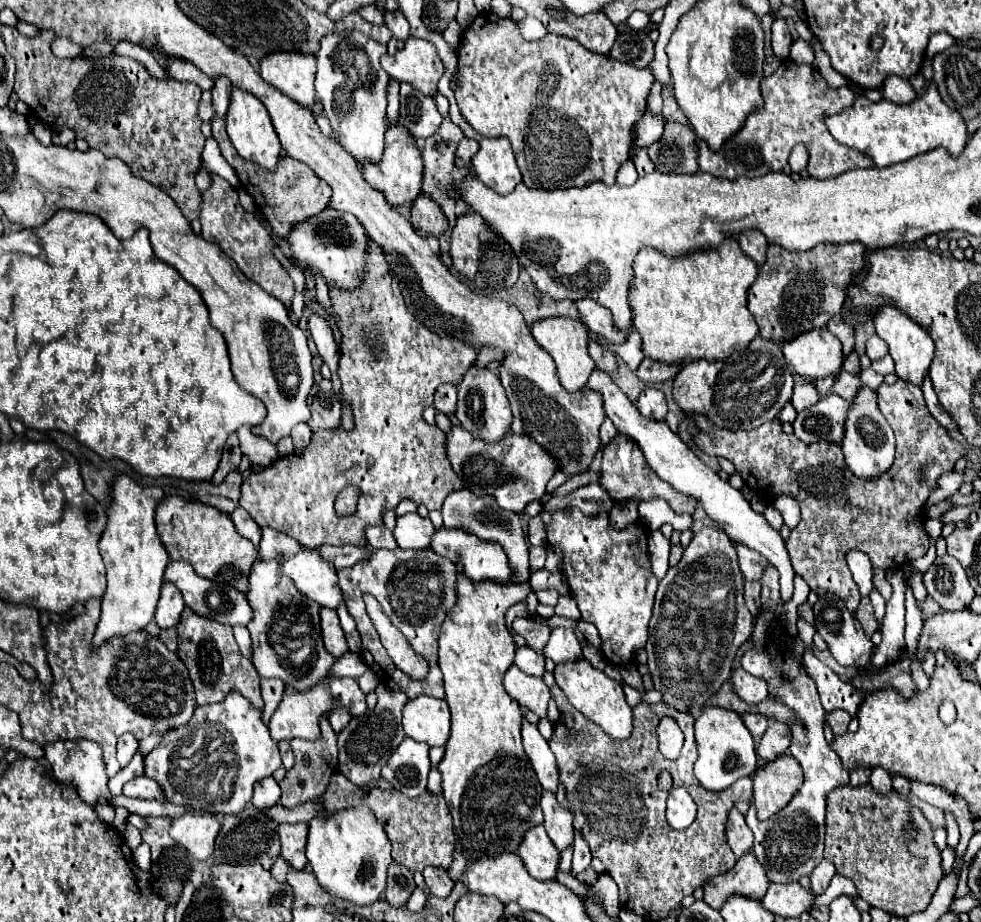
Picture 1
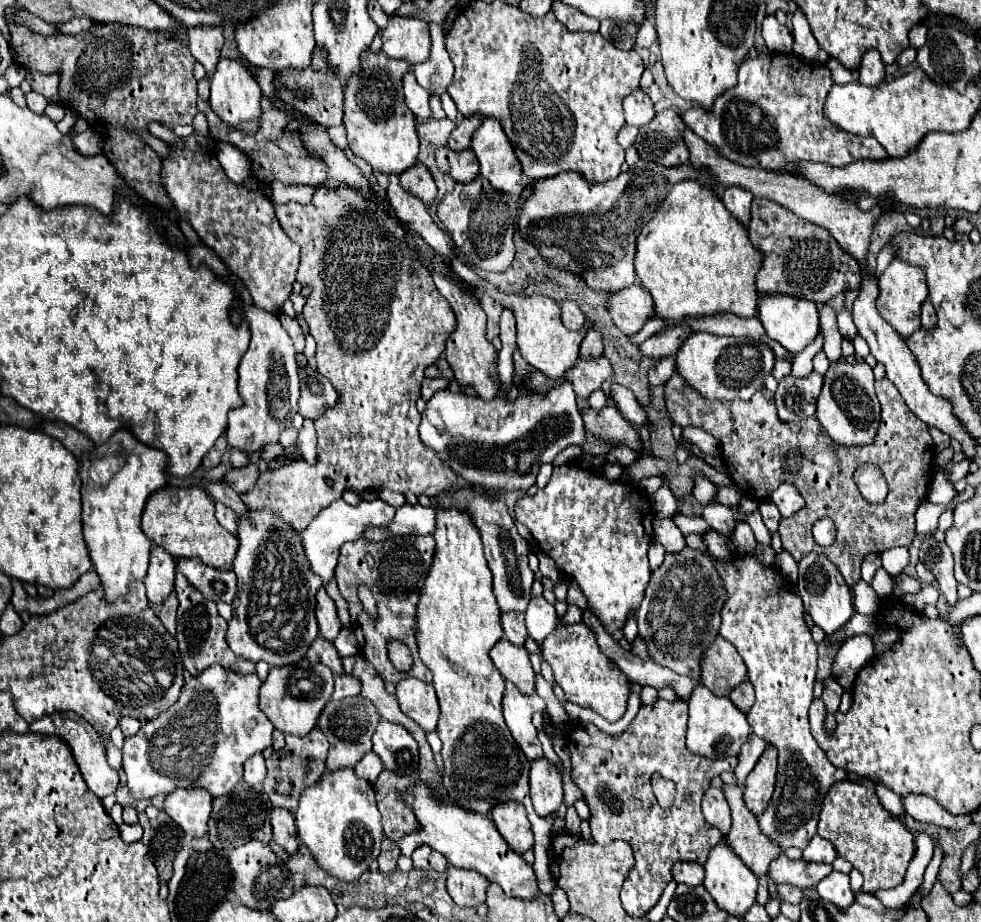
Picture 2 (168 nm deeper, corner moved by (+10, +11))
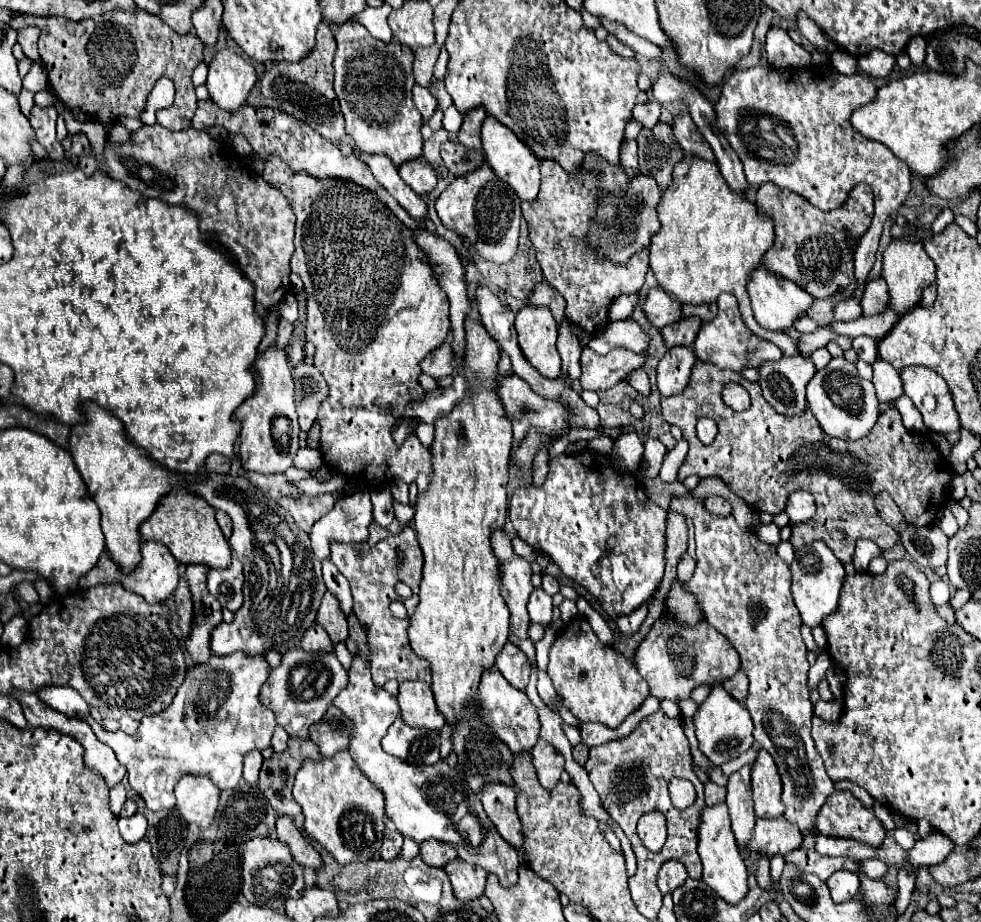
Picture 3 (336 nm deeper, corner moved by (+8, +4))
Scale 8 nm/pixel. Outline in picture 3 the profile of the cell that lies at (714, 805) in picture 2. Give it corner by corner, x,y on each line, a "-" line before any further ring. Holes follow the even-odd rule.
706,782
706,784
704,784
706,804
724,802
724,796
726,796
726,788
724,788
724,786
718,786
718,784
714,784
714,782

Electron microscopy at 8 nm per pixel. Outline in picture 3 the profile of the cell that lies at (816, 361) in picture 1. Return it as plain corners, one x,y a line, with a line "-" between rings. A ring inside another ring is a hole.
760,264
760,268
756,268
756,272
752,272
752,280
748,280
748,294
750,294
752,312
754,312
754,318
758,320
758,324
768,330
774,330
774,332
782,332
782,328
792,328
794,318
806,314
806,310
814,302
814,298
808,296
808,292
804,292
792,280
784,280
782,276
766,272
766,268
762,264

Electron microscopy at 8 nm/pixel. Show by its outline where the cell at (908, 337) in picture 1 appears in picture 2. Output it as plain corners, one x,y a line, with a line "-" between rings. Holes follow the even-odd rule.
894,259
884,273
878,279
878,299
876,299
876,309
878,313
898,331
898,335
902,339
908,339
914,331
920,329
920,307
926,301
926,279
924,279
924,271
912,265
906,265
898,259

